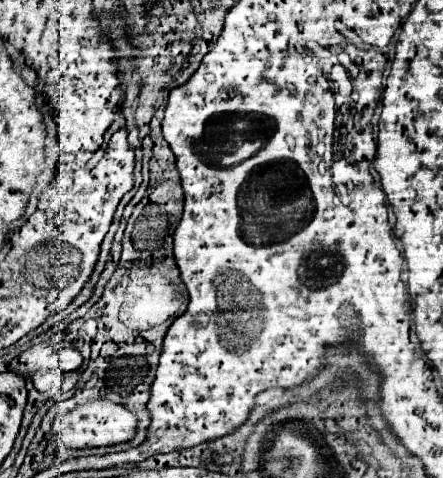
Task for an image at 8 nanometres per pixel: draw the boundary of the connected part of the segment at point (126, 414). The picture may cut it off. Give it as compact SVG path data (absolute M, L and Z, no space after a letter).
M92 401L86 405L78 405L72 411L56 415L52 423L52 435L58 443L68 449L92 449L92 447L110 447L118 443L132 441L136 435L138 419L126 407L112 401Z

